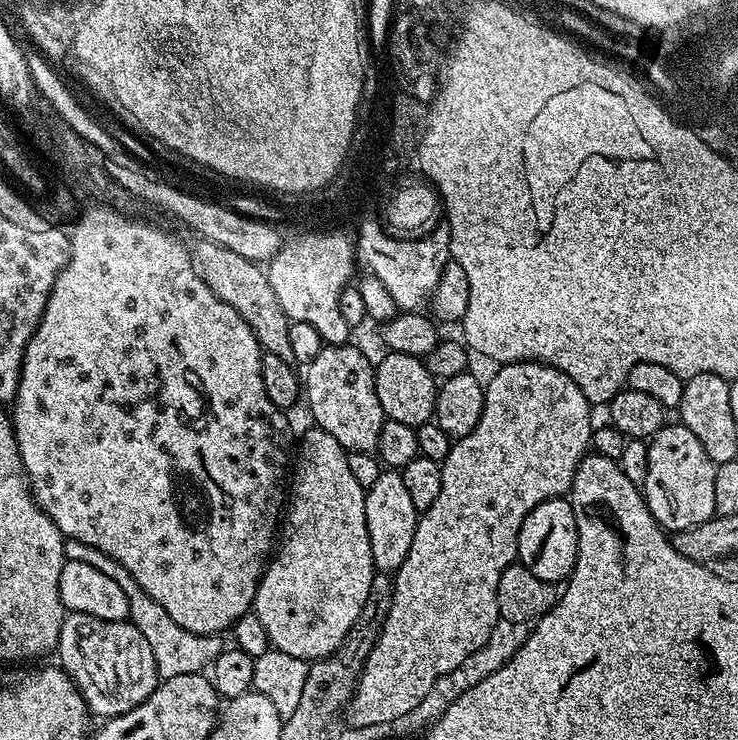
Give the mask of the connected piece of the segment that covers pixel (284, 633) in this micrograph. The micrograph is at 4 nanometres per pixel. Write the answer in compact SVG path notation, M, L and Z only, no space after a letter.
M313 427L311 431L305 434L304 441L300 444L300 453L297 456L295 453L294 472L296 468L296 477L293 480L291 477L290 480L290 499L286 504L286 519L282 524L282 539L271 557L264 575L260 578L260 585L256 587L256 599L254 601L256 617L258 622L262 622L262 630L266 630L269 645L273 649L281 651L282 654L290 654L293 658L300 658L307 662L315 662L326 658L348 636L348 632L354 626L358 614L362 614L362 610L366 606L366 594L370 590L370 582L374 575L372 555L370 554L370 534L366 530L366 506L364 505L366 489L358 486L354 474L350 474L348 452L340 445L338 438L333 438L317 427Z

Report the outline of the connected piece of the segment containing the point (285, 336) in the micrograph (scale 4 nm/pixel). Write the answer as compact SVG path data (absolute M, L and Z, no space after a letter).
M198 238L194 242L193 245L189 245L188 249L196 276L202 278L210 286L211 292L220 301L226 302L238 311L238 314L250 326L263 351L274 354L287 364L295 365L296 359L290 349L289 326L291 321L279 305L278 298L275 297L265 269L259 263L235 254L232 250L212 241Z

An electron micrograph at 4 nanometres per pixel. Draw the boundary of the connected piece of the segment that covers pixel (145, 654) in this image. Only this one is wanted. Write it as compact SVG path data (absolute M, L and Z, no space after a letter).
M68 612L58 645L59 667L76 684L93 717L121 716L146 702L158 683L154 650L128 620L103 620L90 614Z

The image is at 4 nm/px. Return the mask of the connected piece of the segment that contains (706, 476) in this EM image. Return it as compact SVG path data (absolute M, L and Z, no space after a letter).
M665 423L648 440L646 482L642 485L644 501L661 528L675 534L698 526L716 515L714 510L714 474L716 465L702 450L702 442L685 424Z

